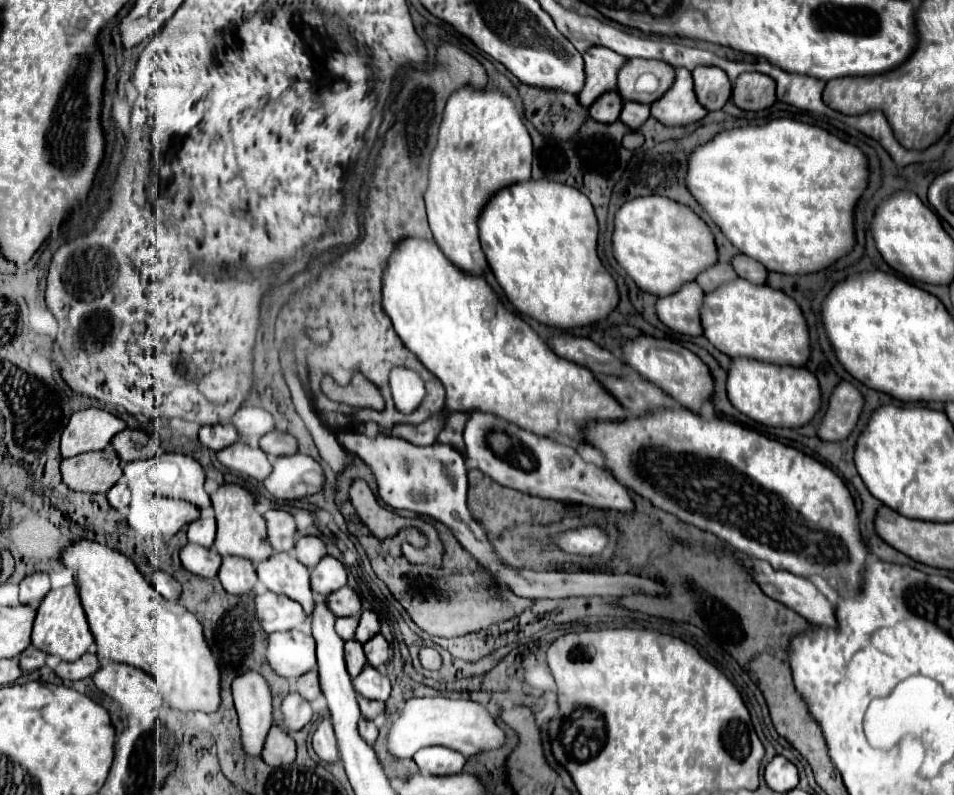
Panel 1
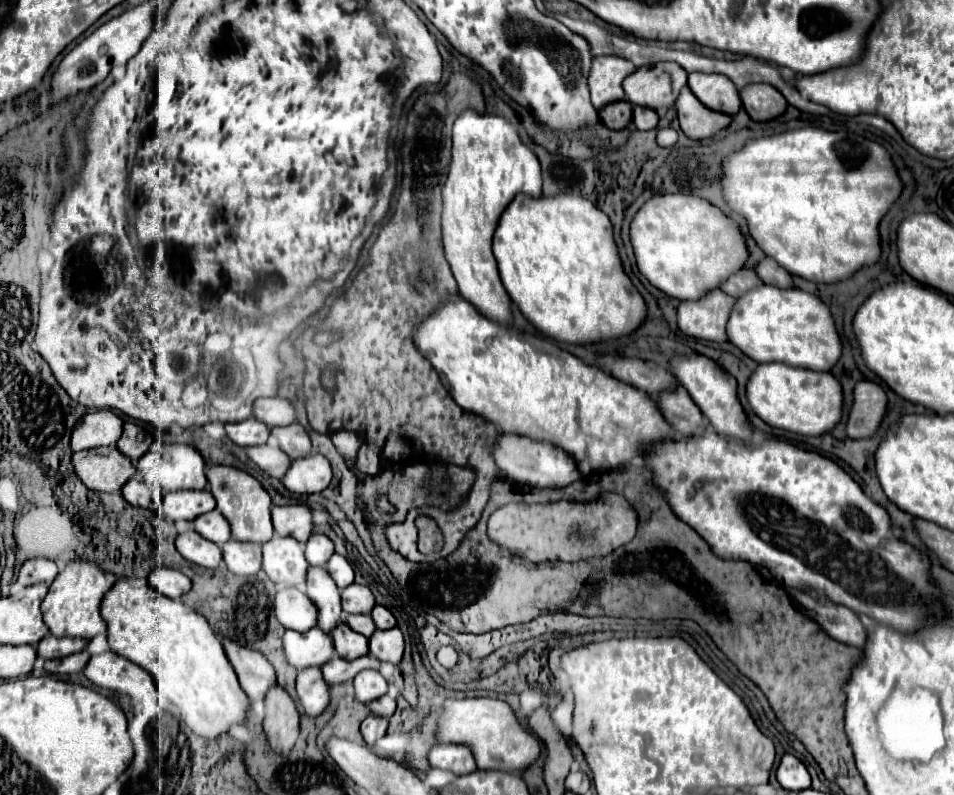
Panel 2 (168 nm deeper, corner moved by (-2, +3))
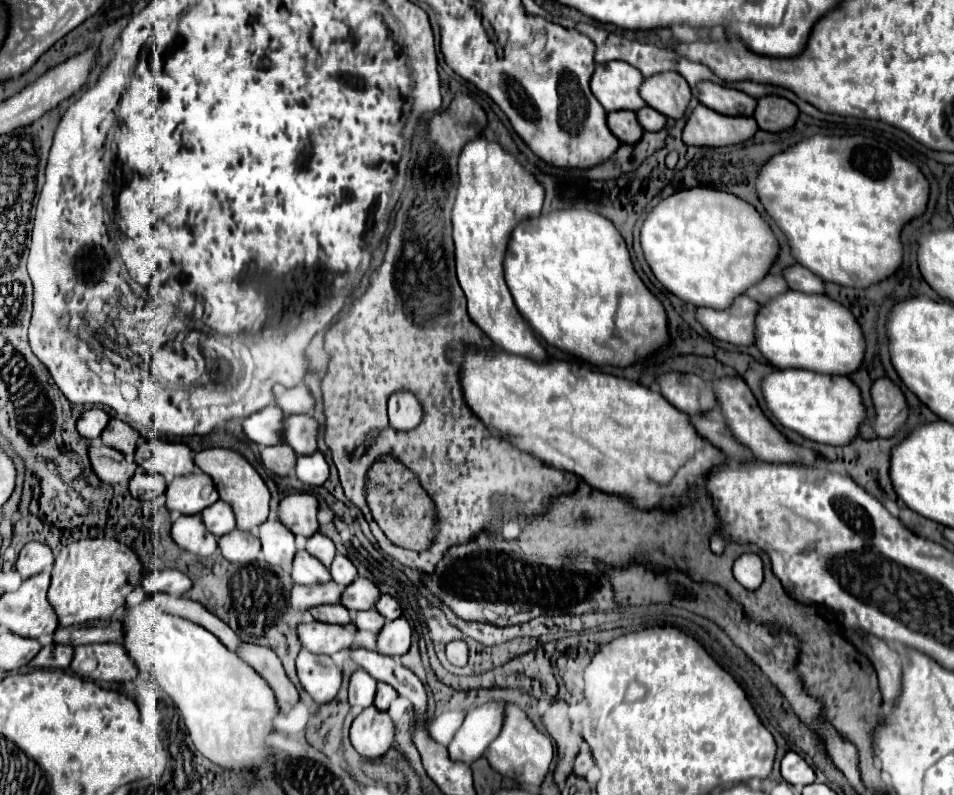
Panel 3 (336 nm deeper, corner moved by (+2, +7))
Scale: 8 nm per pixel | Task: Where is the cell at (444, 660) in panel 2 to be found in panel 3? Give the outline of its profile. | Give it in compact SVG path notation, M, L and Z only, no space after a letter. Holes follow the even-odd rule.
M454 640L446 644L446 658L454 666L464 666L468 660L468 646L464 640Z

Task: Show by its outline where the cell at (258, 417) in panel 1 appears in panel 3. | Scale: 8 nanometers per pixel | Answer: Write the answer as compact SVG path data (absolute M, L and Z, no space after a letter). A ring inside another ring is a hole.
M280 384L274 386L274 406L278 406L284 416L290 414L312 414L314 398L306 386L284 388Z

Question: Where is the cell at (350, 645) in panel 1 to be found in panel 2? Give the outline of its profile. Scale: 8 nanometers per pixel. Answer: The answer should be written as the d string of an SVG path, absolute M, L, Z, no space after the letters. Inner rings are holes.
M344 620L332 630L332 640L336 644L336 652L342 658L360 658L368 654L368 638L354 632Z

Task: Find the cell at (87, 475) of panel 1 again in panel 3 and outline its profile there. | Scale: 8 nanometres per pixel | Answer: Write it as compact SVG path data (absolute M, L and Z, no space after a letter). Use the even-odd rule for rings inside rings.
M96 442L88 448L88 458L90 458L92 470L96 472L96 476L106 484L126 482L132 478L132 474L136 470L136 464L126 462L122 452L108 448L100 442Z

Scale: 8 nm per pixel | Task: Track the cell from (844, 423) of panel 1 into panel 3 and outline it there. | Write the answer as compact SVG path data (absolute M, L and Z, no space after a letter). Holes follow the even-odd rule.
M878 378L870 388L874 404L874 432L880 438L894 436L908 416L908 404L902 390L890 378Z

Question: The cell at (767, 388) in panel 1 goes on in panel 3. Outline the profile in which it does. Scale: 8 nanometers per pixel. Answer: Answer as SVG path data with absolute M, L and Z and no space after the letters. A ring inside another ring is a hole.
M774 370L762 378L762 396L766 408L776 420L808 440L842 446L856 438L864 418L860 390L848 376L830 376L812 370Z

